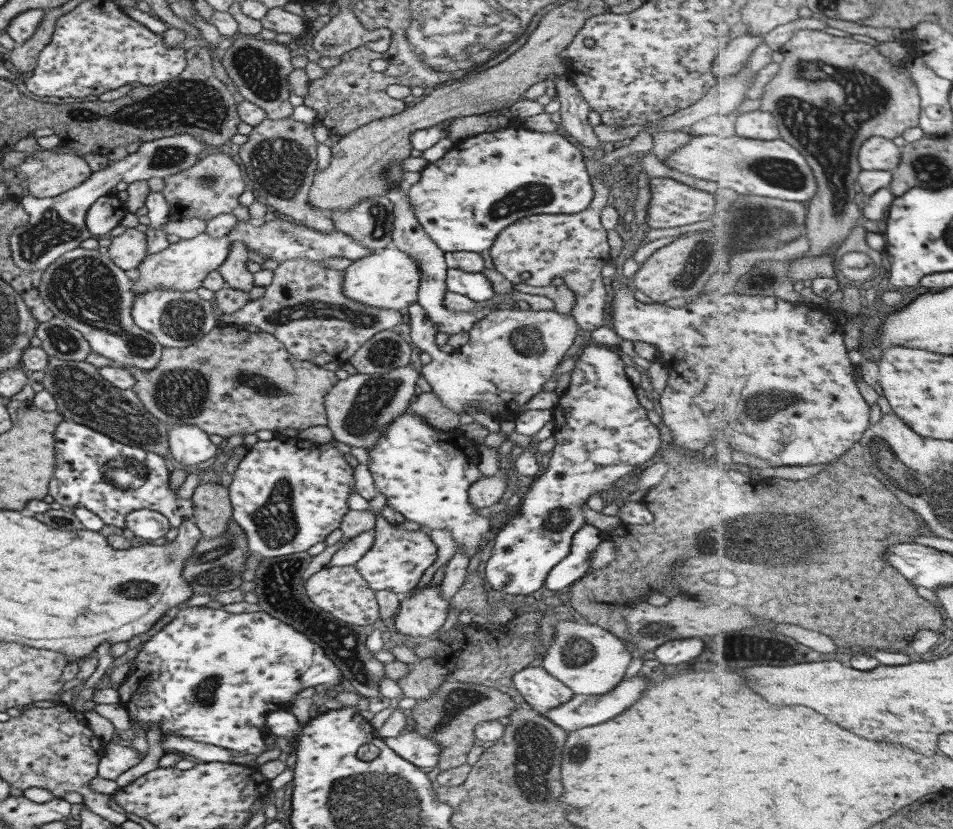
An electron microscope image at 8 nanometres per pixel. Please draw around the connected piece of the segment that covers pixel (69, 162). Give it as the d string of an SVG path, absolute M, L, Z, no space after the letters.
M46 149L38 152L42 168L24 183L25 193L35 198L58 196L79 184L92 173L84 157L71 153L55 153Z

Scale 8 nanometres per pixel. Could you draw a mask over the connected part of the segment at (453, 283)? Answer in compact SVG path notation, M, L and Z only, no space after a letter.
M456 268L448 270L446 288L448 292L458 292L476 302L490 300L495 292L492 283L481 272L463 272Z

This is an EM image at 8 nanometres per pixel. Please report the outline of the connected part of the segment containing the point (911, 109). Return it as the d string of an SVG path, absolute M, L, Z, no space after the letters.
M799 30L779 50L784 55L777 75L765 85L761 99L756 103L763 111L774 112L784 126L784 136L798 147L811 164L820 186L816 197L809 202L808 234L812 247L803 255L820 256L834 245L848 240L862 218L859 176L862 174L861 148L874 136L894 140L904 136L908 128L920 126L922 96L915 81L900 72L900 66L892 64L880 48L853 37L838 37L821 30Z

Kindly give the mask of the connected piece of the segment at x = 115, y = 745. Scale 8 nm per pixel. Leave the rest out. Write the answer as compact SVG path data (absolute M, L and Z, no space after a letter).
M117 739L107 742L97 768L97 776L116 781L120 774L138 765L143 756L143 754L138 754L132 747L122 746Z

